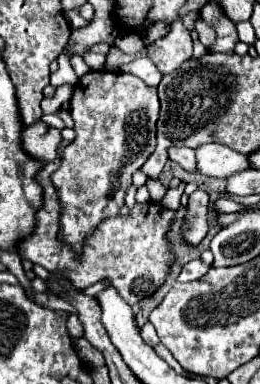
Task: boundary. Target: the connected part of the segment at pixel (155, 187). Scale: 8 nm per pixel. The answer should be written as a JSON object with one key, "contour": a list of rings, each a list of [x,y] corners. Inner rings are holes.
{"contour":[[[149,179],[146,182],[150,198],[153,201],[161,202],[168,188],[166,188],[159,180]]]}

